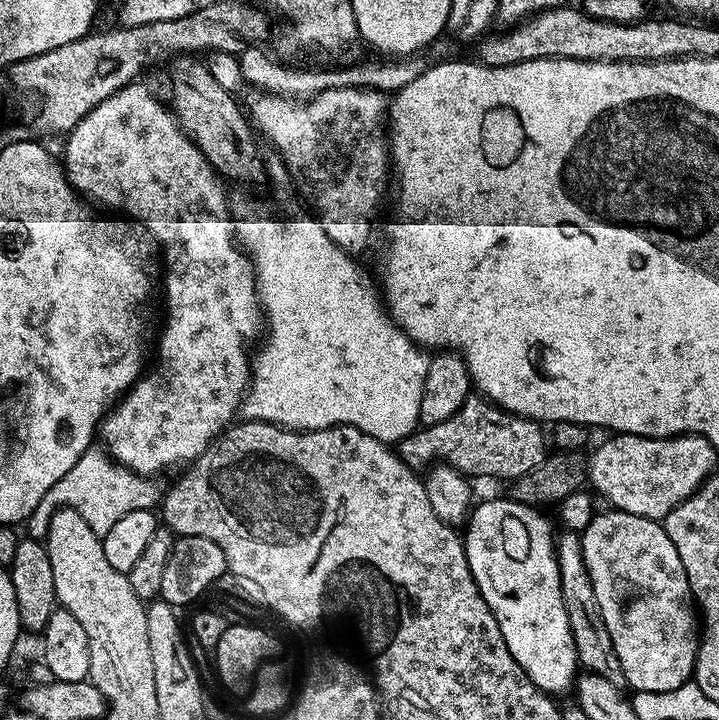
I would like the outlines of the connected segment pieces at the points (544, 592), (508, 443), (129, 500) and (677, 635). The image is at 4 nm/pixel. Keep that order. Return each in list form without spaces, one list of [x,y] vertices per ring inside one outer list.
[[[503,498],[503,500],[484,500],[481,504],[479,501],[473,507],[466,521],[466,527],[462,532],[462,539],[464,541],[468,565],[470,566],[470,574],[474,574],[474,582],[478,586],[482,598],[486,602],[486,606],[490,606],[490,610],[494,614],[494,618],[498,622],[498,630],[502,630],[502,638],[506,642],[510,654],[514,654],[514,662],[518,662],[518,666],[522,666],[522,670],[528,675],[530,682],[534,682],[536,688],[540,688],[543,692],[549,694],[557,694],[556,692],[564,692],[567,688],[569,691],[573,687],[578,675],[578,661],[576,659],[574,638],[570,634],[570,618],[566,618],[566,606],[562,606],[562,590],[560,589],[558,562],[556,561],[556,536],[554,531],[552,532],[551,526],[548,525],[547,518],[542,513],[544,512],[539,507],[522,505],[518,501],[509,498]]]
[[[469,394],[466,402],[462,402],[459,410],[450,418],[446,418],[446,422],[417,427],[415,432],[399,440],[398,455],[402,462],[406,462],[408,468],[427,470],[435,464],[448,464],[469,478],[493,476],[496,480],[513,482],[543,464],[550,455],[550,436],[541,421],[531,420],[508,412],[505,408],[499,408],[486,396]]]
[[[89,450],[78,458],[78,462],[70,470],[66,470],[63,478],[58,478],[54,486],[38,502],[38,506],[32,511],[32,515],[26,521],[28,527],[27,535],[32,538],[44,538],[48,534],[48,523],[52,515],[56,513],[57,508],[73,508],[86,518],[86,522],[92,524],[94,534],[103,537],[106,530],[114,527],[114,522],[122,518],[122,514],[130,514],[130,510],[155,509],[158,504],[158,492],[151,479],[139,476],[138,473],[123,468],[117,464],[107,451]]]
[[[610,511],[593,515],[592,521],[585,524],[579,533],[582,542],[582,558],[586,558],[586,570],[590,570],[590,586],[594,586],[594,598],[598,598],[598,610],[602,610],[602,622],[606,622],[606,630],[610,630],[610,638],[614,641],[614,651],[618,653],[618,662],[622,662],[624,684],[632,687],[633,693],[650,692],[655,689],[676,690],[678,686],[689,683],[696,671],[696,652],[700,648],[698,639],[698,612],[694,607],[690,582],[686,578],[686,570],[682,566],[682,558],[678,558],[678,550],[674,550],[674,542],[666,534],[663,523],[650,518],[642,518],[638,514]]]

